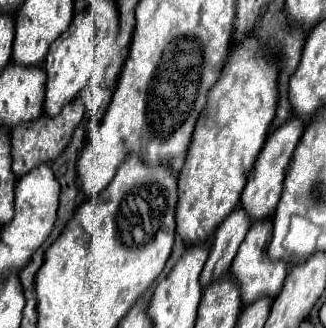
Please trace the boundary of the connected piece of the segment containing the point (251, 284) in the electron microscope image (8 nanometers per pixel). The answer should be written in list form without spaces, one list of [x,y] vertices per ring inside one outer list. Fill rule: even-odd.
[[[262,219],[262,221],[252,221],[250,233],[246,235],[246,241],[242,241],[230,273],[236,279],[240,293],[242,293],[242,303],[250,305],[258,297],[270,297],[274,299],[278,295],[278,289],[282,289],[282,281],[286,279],[286,263],[284,261],[270,261],[268,259],[268,245],[270,245],[270,233],[272,233],[272,219]]]

